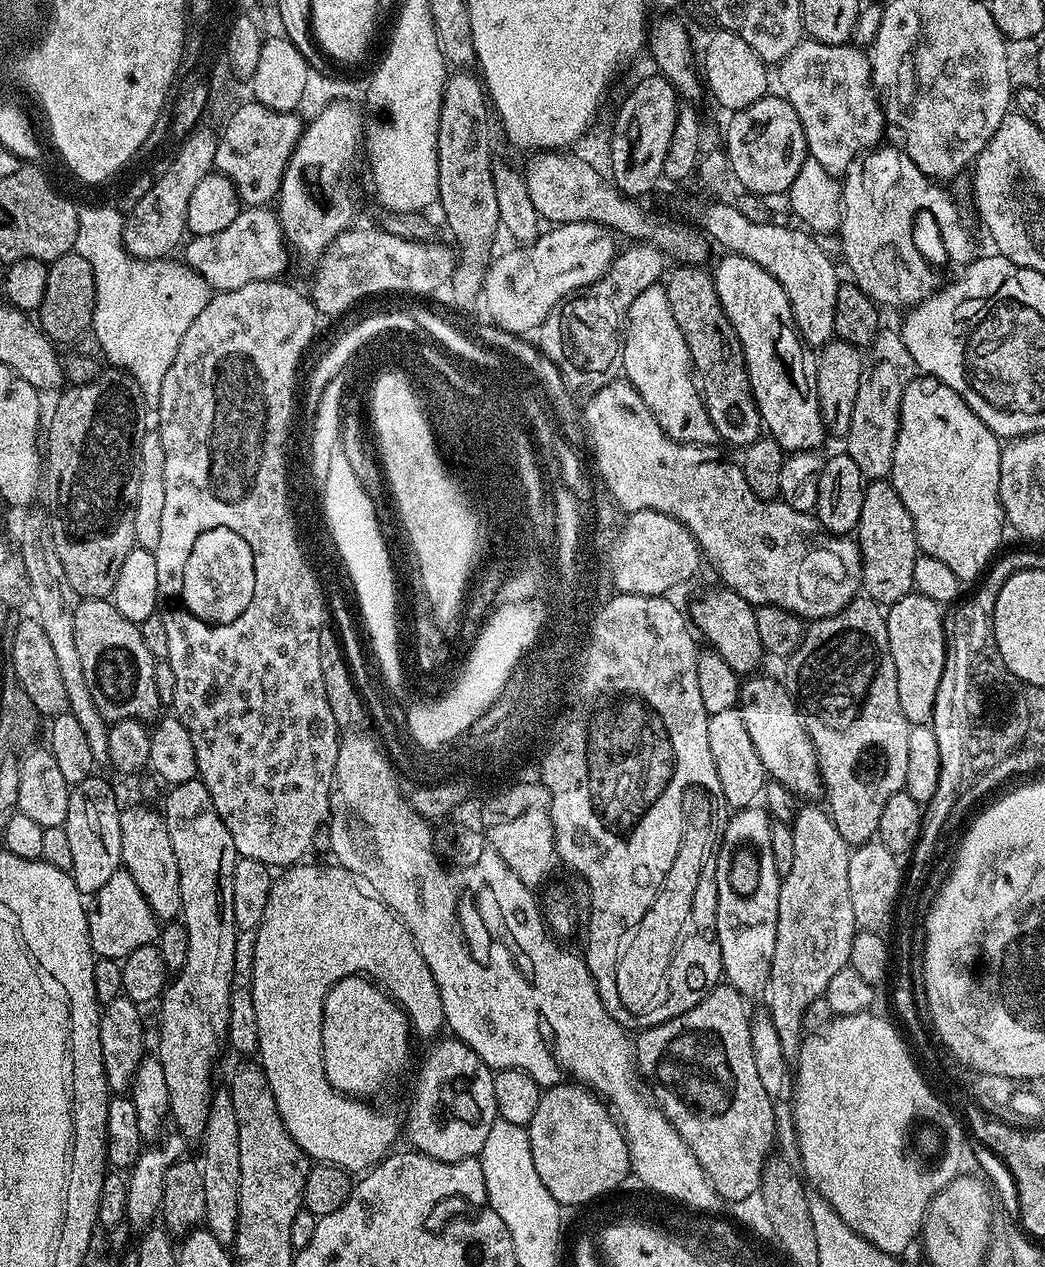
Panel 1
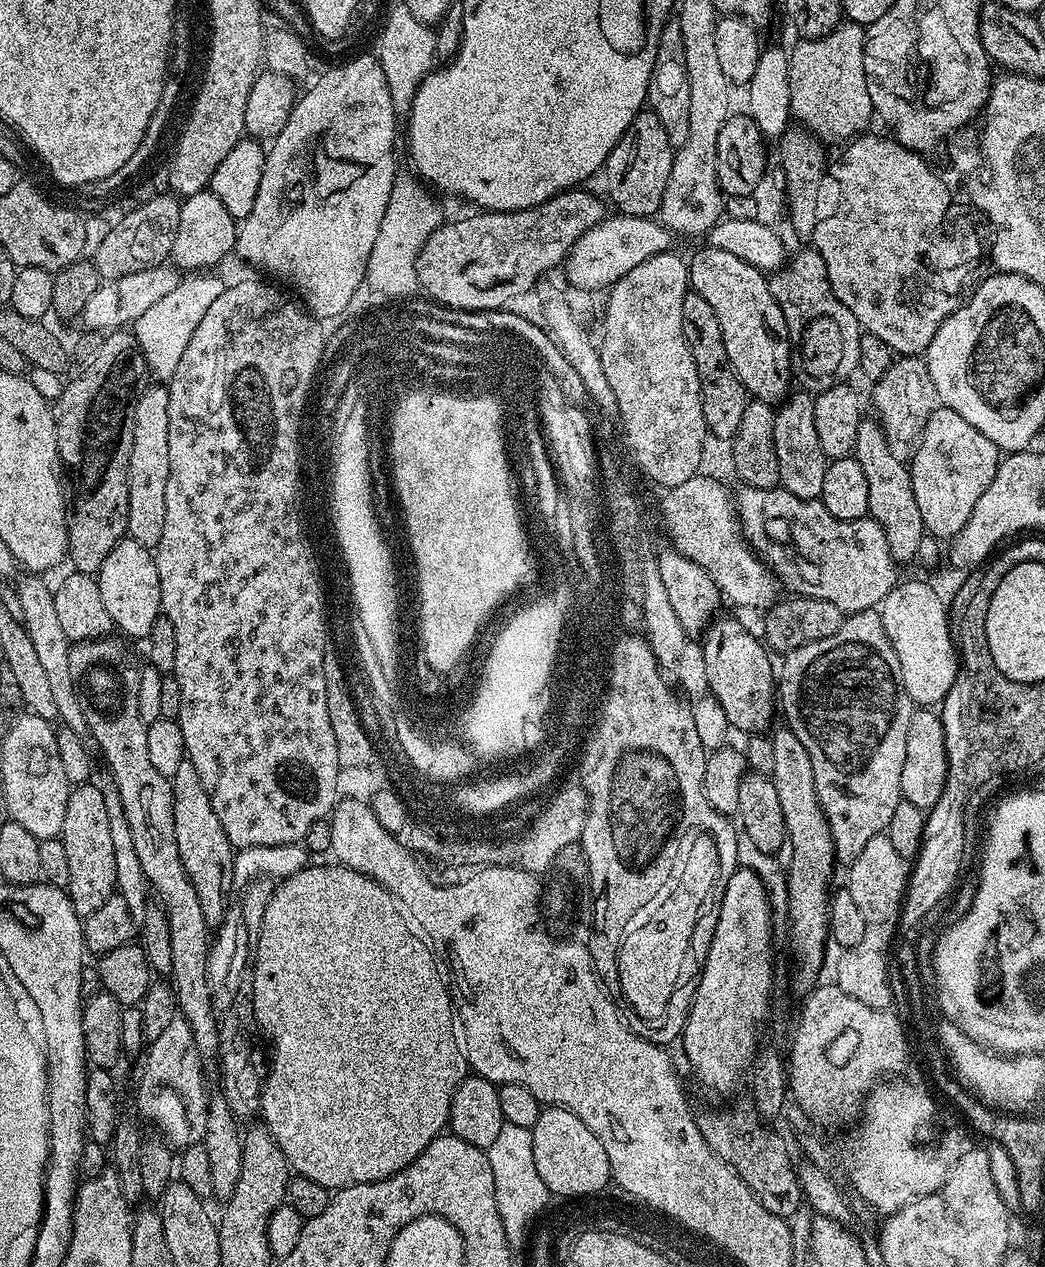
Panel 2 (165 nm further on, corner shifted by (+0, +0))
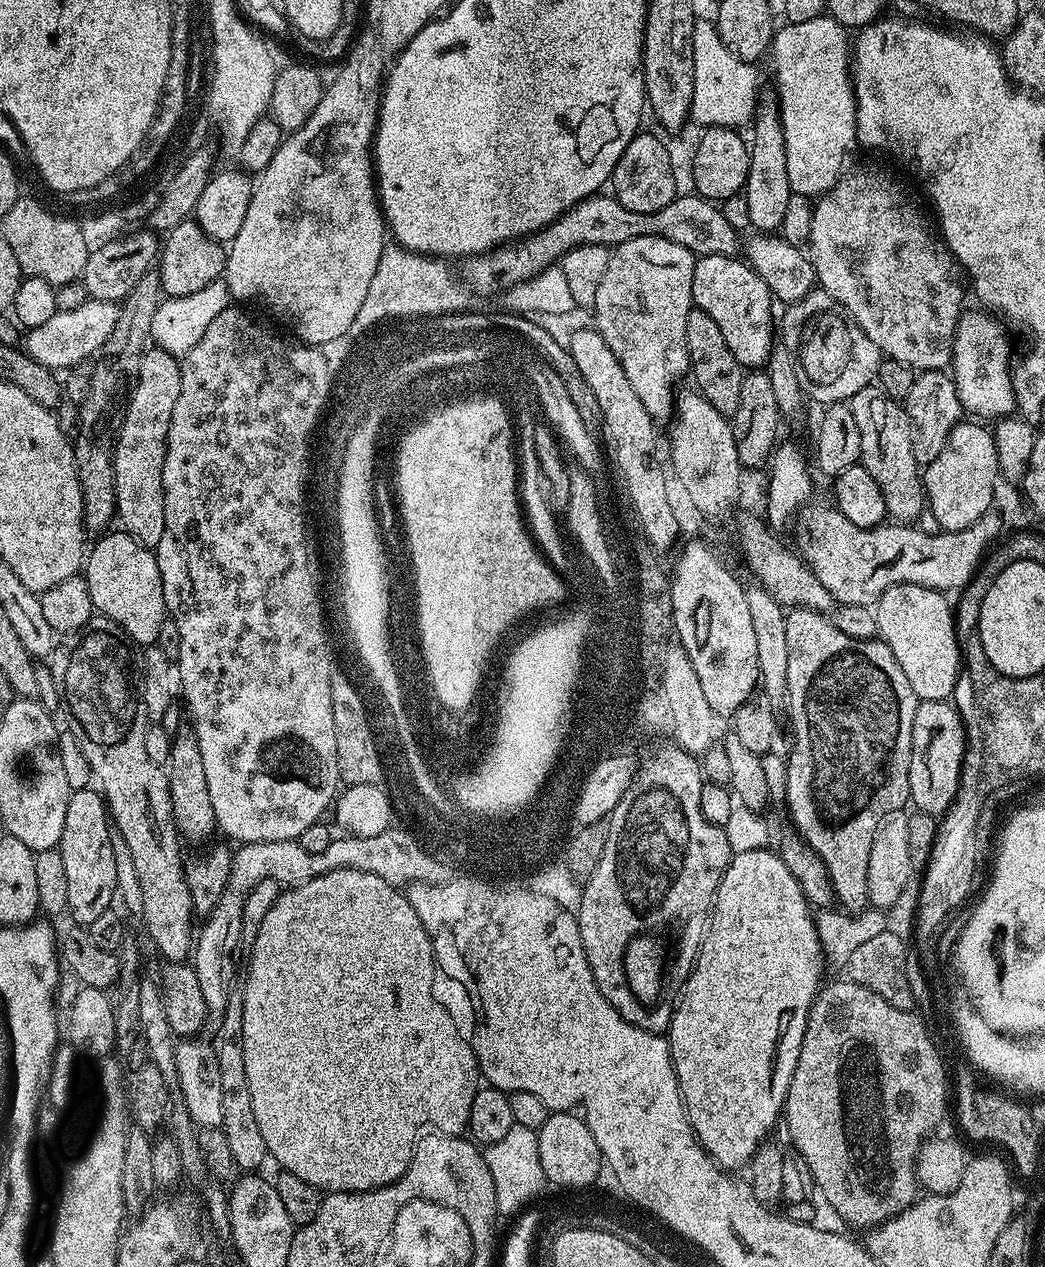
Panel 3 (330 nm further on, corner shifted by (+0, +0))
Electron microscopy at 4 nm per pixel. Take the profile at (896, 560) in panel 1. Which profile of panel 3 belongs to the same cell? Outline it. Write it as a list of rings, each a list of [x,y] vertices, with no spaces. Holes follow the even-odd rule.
[[[870,383],[850,401],[858,434],[862,434],[860,463],[878,482],[882,498],[886,498],[888,516],[896,522],[915,522],[926,511],[922,465],[914,458],[912,437],[914,429],[908,409],[901,401],[890,398],[884,389]]]

